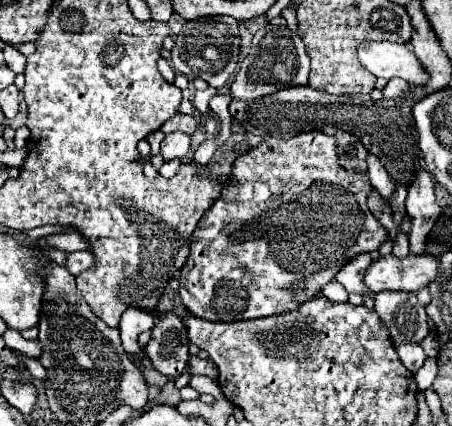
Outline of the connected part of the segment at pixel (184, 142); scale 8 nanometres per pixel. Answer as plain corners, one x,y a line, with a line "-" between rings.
174,131
174,133
168,133
166,139
162,141
162,151
160,155
170,161
170,159
182,159
186,157
190,149
190,135
182,133
182,131

